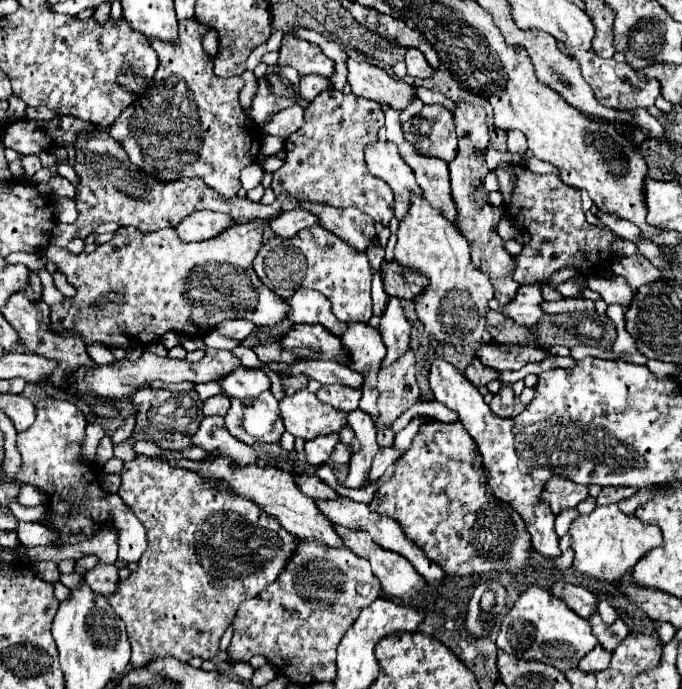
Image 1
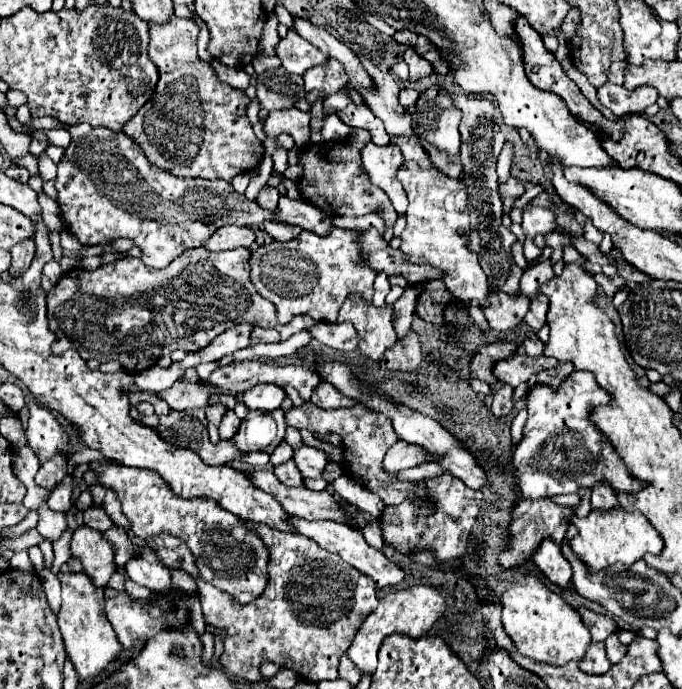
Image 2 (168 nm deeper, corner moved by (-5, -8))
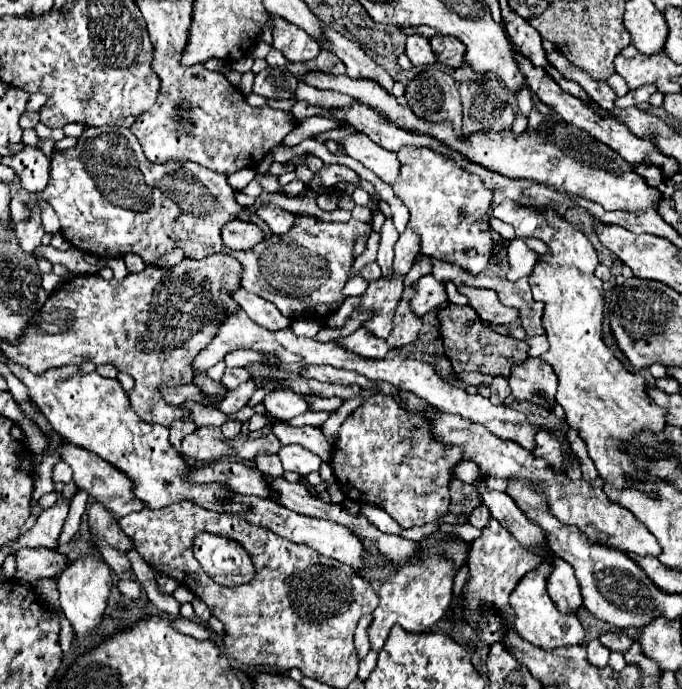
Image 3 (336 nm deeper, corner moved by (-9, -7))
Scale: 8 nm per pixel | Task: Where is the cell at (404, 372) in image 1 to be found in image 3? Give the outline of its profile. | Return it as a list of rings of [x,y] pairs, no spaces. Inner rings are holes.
[[[412,288],[404,290],[404,296],[396,308],[394,314],[394,326],[388,336],[388,346],[390,348],[404,348],[412,344],[418,338],[418,332],[422,328],[422,320],[418,316],[412,316],[412,310],[408,308],[408,296],[412,296]]]

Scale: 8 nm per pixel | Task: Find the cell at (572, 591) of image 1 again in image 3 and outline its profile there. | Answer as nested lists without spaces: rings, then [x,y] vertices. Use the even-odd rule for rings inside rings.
[[[602,632],[602,634],[598,636],[598,640],[600,640],[600,644],[604,644],[606,648],[618,650],[618,652],[624,652],[624,650],[628,650],[628,648],[632,646],[632,640],[630,640],[626,634],[622,634],[622,632]]]

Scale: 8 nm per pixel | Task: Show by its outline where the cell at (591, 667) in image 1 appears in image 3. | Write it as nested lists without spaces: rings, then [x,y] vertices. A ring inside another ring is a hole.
[[[592,640],[586,646],[586,650],[588,650],[588,662],[590,664],[594,664],[594,666],[608,666],[608,654],[610,654],[610,650],[604,648],[598,640]]]

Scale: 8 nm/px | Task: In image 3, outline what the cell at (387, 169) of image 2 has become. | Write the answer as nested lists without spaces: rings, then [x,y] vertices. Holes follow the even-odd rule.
[[[354,134],[354,136],[346,138],[342,144],[344,144],[348,156],[362,162],[368,170],[378,174],[384,182],[394,184],[396,178],[400,176],[400,160],[398,160],[396,152],[390,152],[390,150],[382,148],[380,144],[372,142],[366,134]]]

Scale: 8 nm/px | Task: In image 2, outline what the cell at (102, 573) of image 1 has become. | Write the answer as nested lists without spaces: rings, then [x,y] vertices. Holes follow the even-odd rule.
[[[86,525],[74,531],[72,535],[72,557],[78,557],[84,565],[84,573],[98,585],[106,587],[110,575],[116,571],[114,549],[100,531],[94,531]]]

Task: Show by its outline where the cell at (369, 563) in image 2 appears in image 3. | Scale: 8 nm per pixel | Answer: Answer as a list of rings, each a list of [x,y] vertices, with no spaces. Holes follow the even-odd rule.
[[[236,494],[236,500],[244,500],[244,504],[252,504],[252,512],[244,514],[244,518],[248,518],[252,524],[262,526],[262,528],[270,528],[272,532],[276,532],[278,536],[284,536],[288,540],[294,540],[296,544],[308,544],[310,548],[318,550],[322,556],[330,556],[340,560],[342,564],[348,564],[356,570],[366,568],[364,564],[364,544],[358,536],[354,536],[352,532],[348,532],[348,528],[336,524],[336,522],[328,522],[328,520],[320,520],[320,518],[310,518],[310,516],[300,516],[280,504],[276,504],[274,500],[264,500],[258,496],[240,496]]]

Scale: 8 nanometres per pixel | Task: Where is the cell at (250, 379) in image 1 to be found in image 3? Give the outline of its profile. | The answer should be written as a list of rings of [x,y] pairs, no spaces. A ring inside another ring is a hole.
[[[272,390],[264,396],[262,404],[266,406],[266,412],[278,420],[290,420],[298,414],[302,414],[304,410],[308,410],[304,398],[292,390]]]

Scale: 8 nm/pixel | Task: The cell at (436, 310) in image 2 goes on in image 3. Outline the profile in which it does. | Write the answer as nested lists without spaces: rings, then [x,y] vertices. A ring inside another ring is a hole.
[[[446,302],[446,308],[438,310],[438,320],[440,320],[440,332],[444,336],[446,356],[452,360],[452,366],[458,374],[484,372],[484,374],[492,374],[494,378],[496,376],[508,378],[510,368],[514,364],[522,364],[528,358],[526,342],[490,330],[470,306],[458,306],[458,304]]]

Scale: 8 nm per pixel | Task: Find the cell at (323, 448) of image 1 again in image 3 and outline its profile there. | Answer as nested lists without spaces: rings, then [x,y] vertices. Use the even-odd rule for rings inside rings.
[[[300,444],[282,446],[278,456],[280,456],[282,464],[284,464],[284,470],[292,470],[292,472],[298,472],[302,476],[308,476],[310,472],[320,470],[320,464],[322,464],[320,456],[312,454],[310,450],[306,450]]]

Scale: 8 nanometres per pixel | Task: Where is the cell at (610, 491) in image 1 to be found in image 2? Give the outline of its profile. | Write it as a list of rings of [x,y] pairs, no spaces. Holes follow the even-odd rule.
[[[606,483],[592,487],[592,509],[612,509],[618,505],[618,499]]]

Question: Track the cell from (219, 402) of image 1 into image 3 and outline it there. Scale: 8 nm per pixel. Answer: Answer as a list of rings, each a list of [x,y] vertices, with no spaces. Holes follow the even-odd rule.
[[[226,420],[222,426],[220,426],[220,430],[222,430],[222,434],[226,436],[226,438],[236,438],[238,434],[240,434],[240,428],[242,428],[242,422],[238,422],[238,420]]]

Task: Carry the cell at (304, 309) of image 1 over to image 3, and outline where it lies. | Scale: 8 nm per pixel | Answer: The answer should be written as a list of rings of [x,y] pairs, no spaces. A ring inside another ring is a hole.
[[[358,328],[356,332],[336,340],[342,348],[350,350],[350,352],[356,352],[358,356],[364,356],[364,358],[386,358],[386,354],[390,352],[386,340],[380,340],[376,336],[372,336],[366,328]]]

